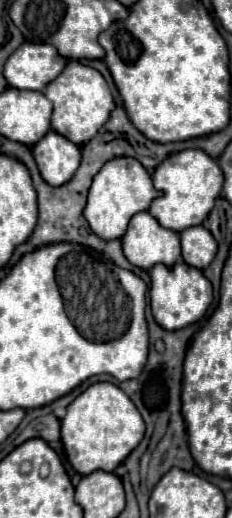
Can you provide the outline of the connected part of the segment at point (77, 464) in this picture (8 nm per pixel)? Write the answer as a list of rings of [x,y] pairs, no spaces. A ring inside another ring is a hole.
[[[95,383],[81,393],[61,421],[61,441],[69,463],[81,475],[93,471],[115,471],[145,435],[145,421],[133,401],[113,383]]]

